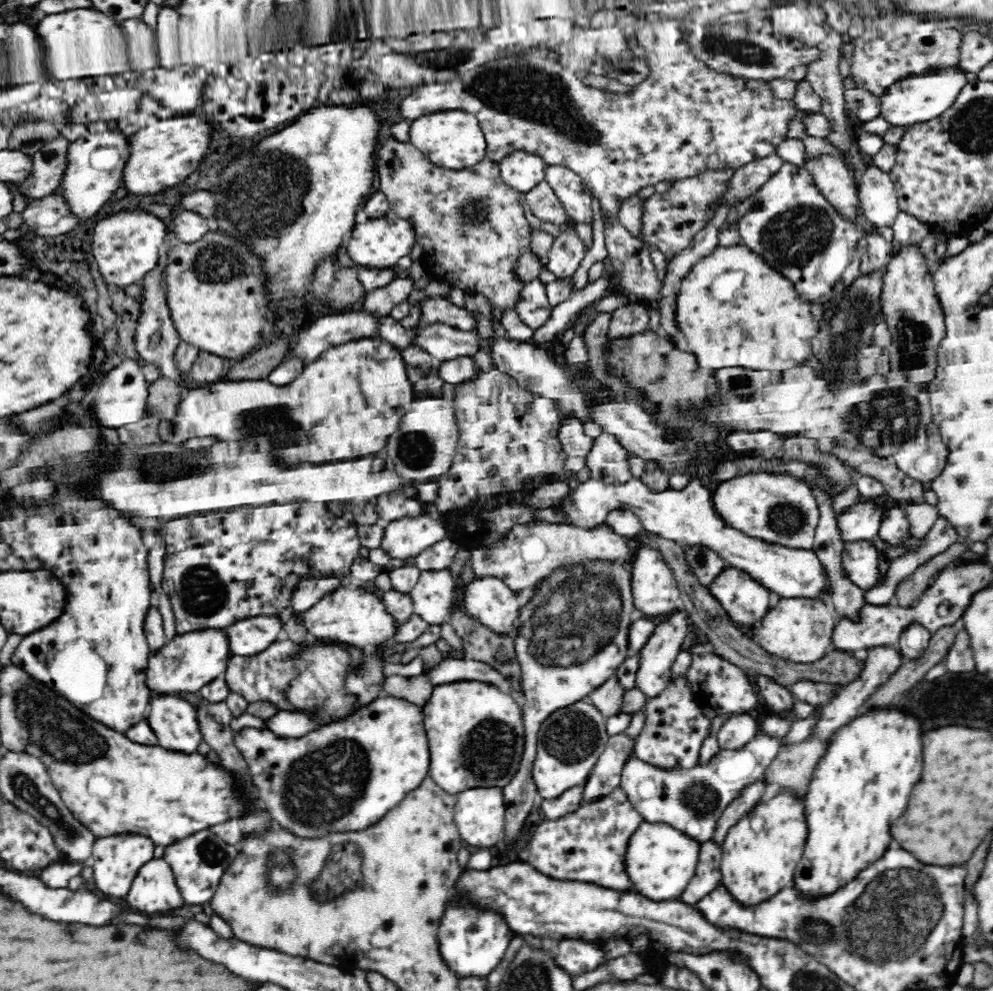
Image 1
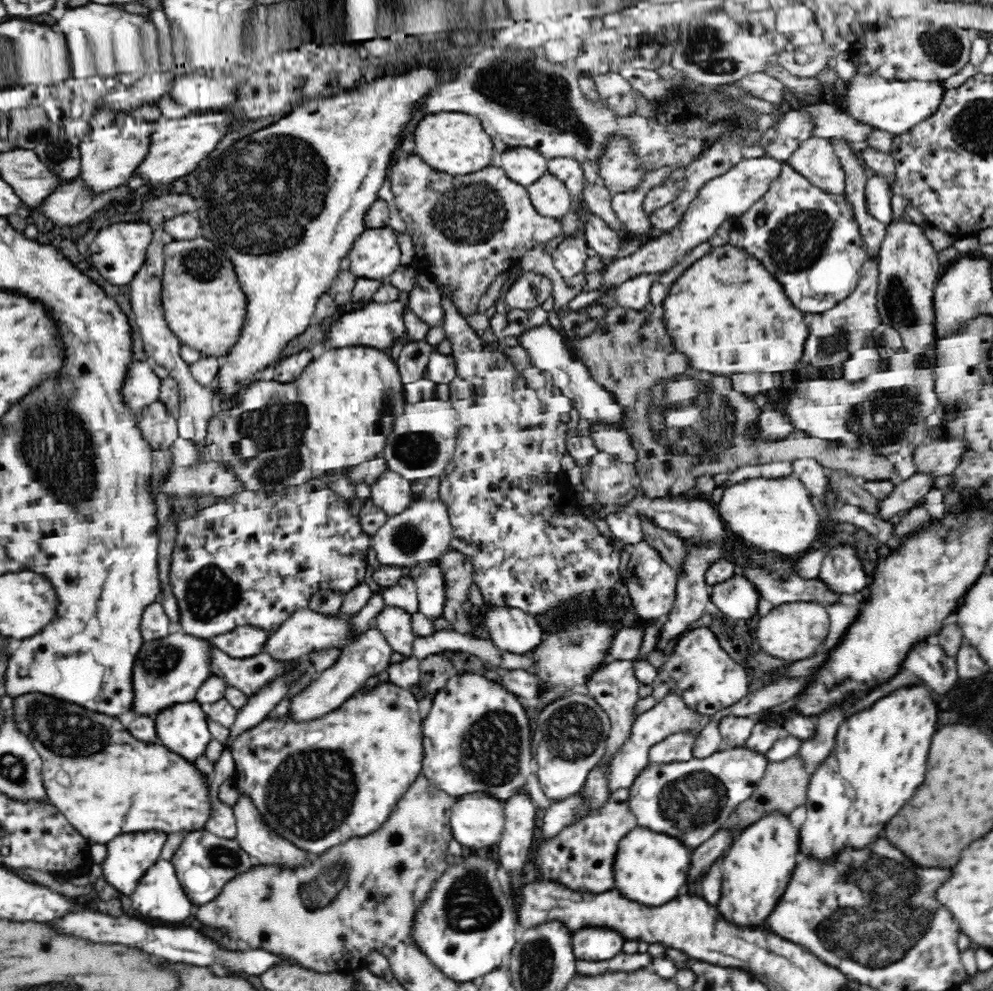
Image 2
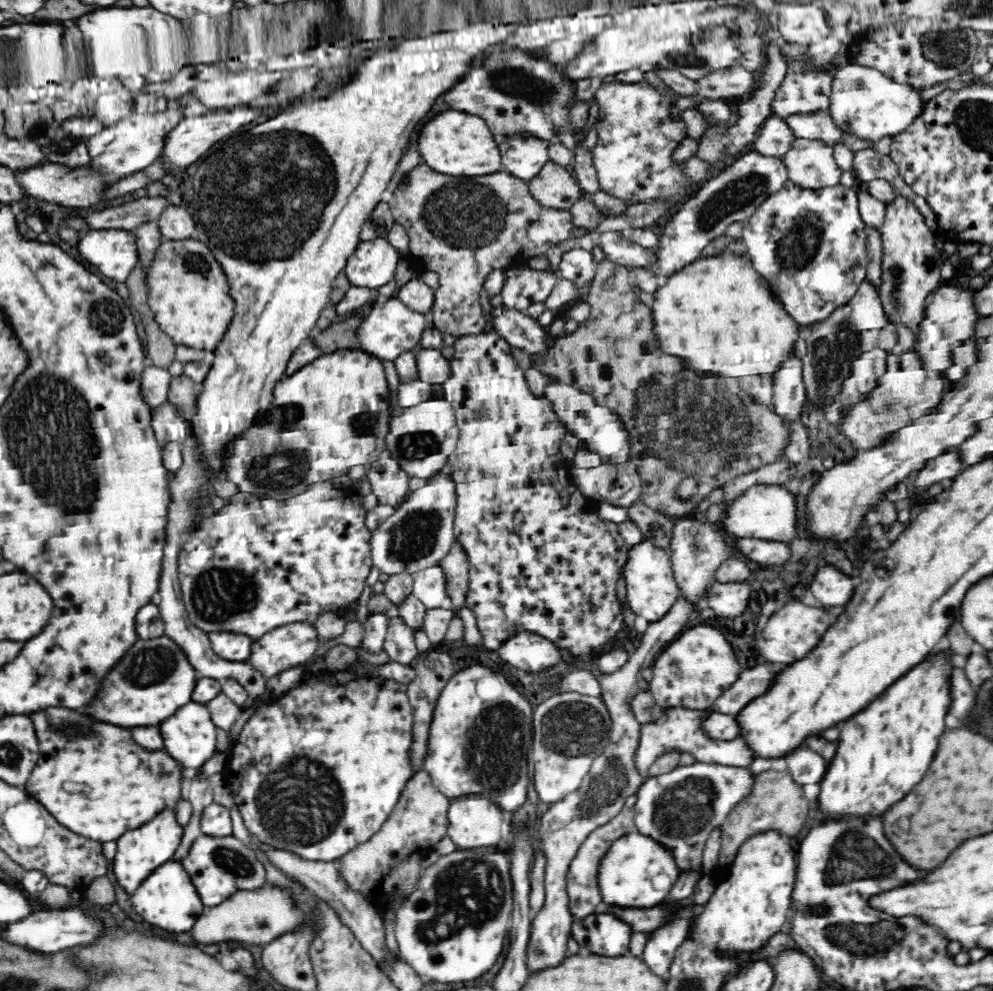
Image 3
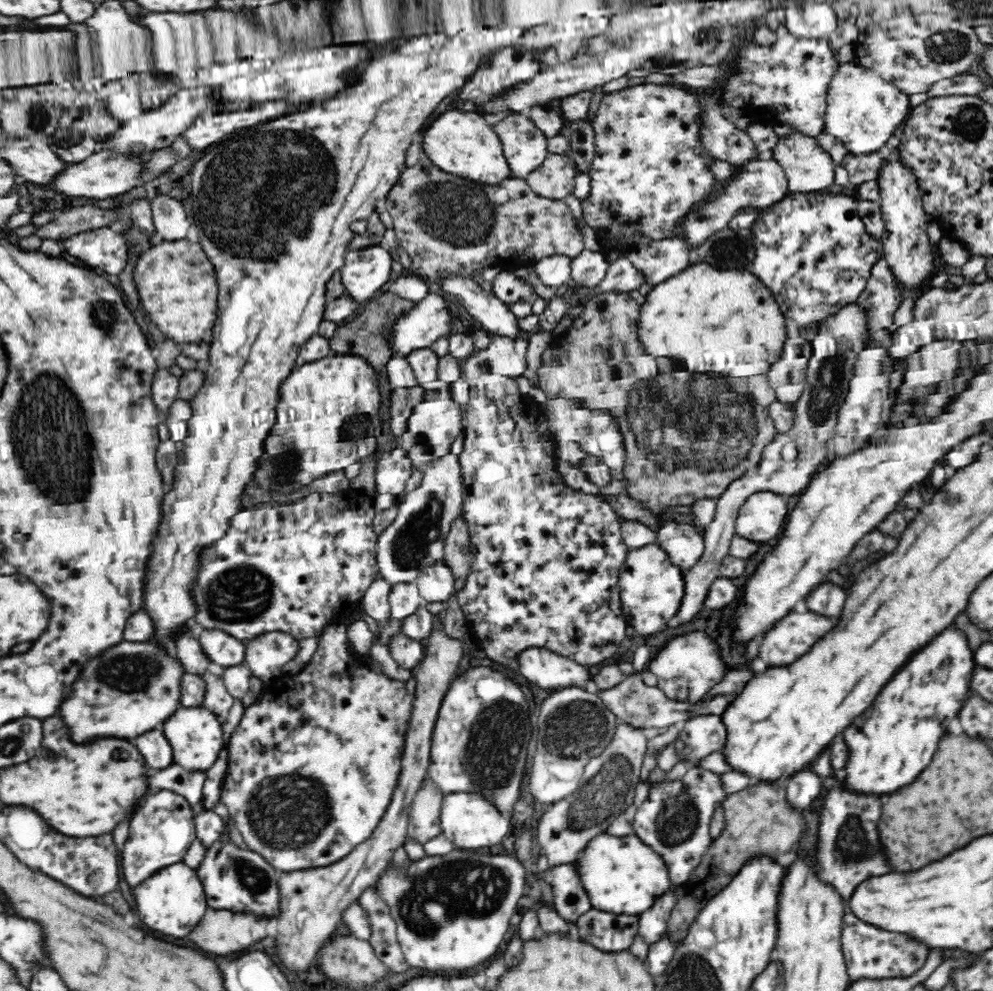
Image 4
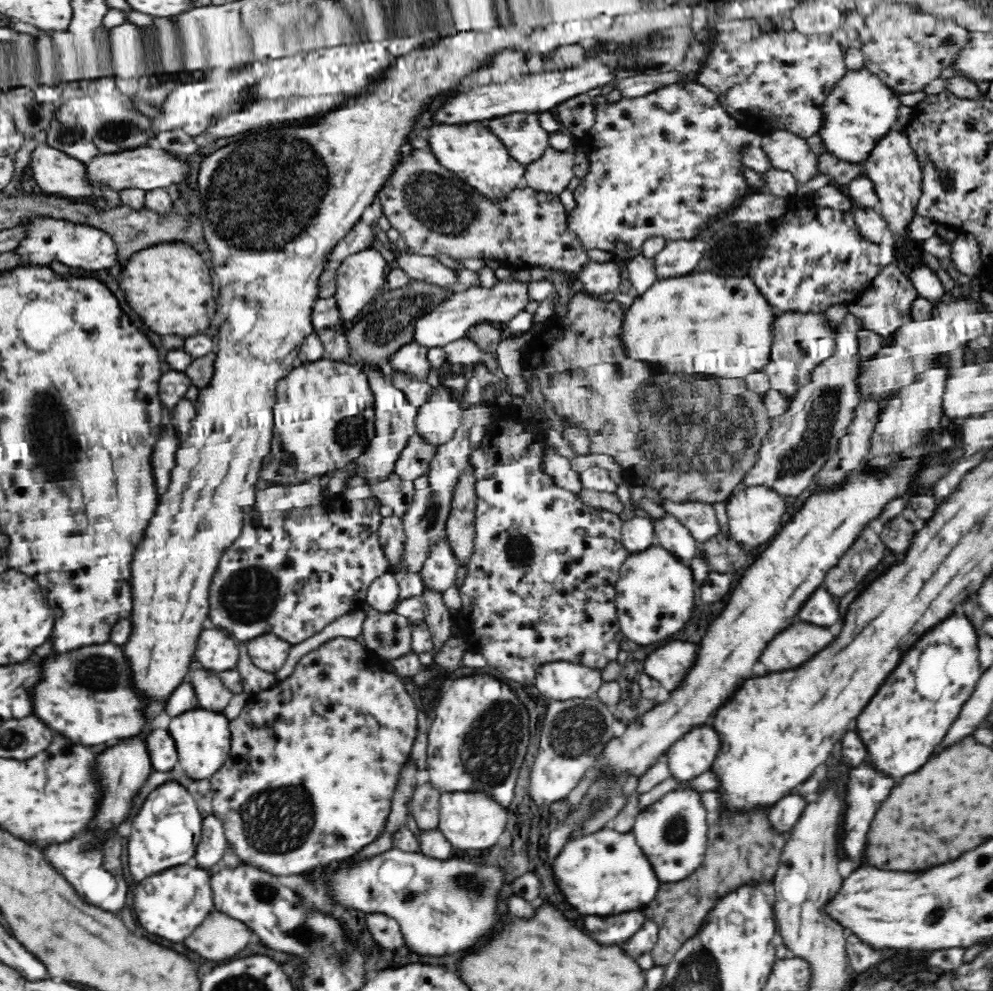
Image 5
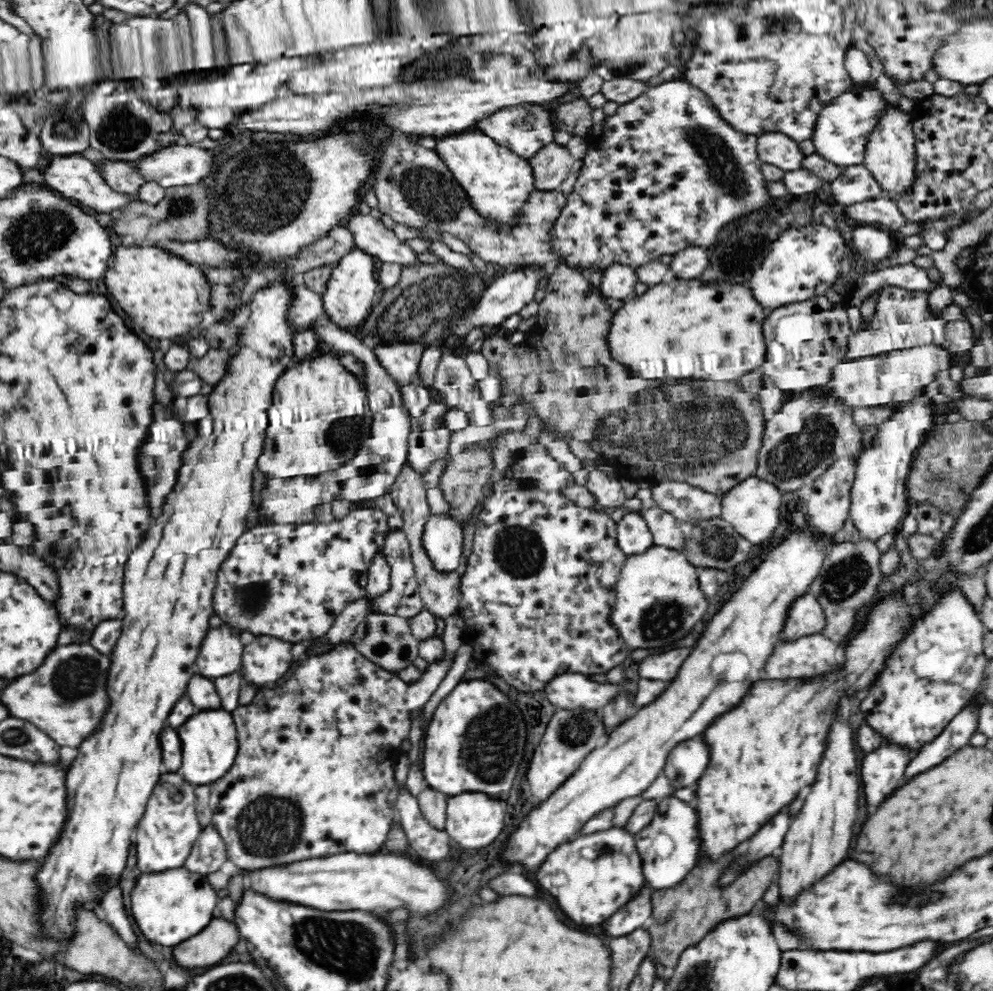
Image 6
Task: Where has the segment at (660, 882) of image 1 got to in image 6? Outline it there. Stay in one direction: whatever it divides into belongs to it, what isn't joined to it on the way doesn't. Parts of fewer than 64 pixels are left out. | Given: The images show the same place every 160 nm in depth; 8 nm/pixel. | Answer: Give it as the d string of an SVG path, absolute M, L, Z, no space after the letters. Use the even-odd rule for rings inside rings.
M616 827L579 834L569 843L562 844L550 854L534 878L574 924L584 926L602 925L604 918L610 918L646 884L633 834Z

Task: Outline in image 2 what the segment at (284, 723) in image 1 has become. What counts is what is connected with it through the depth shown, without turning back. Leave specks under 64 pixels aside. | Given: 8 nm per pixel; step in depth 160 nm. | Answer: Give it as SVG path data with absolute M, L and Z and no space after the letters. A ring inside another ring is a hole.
M375 626L363 632L356 642L340 650L339 657L332 666L318 674L308 687L290 700L288 713L293 714L298 722L308 722L334 712L348 697L361 690L368 678L386 671L393 653L386 637Z

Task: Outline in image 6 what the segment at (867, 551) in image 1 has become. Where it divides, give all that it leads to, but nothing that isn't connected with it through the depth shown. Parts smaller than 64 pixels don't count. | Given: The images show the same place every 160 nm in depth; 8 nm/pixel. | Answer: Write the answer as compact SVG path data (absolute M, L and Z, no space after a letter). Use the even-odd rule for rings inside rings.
M808 591L791 600L791 603L787 606L785 619L781 628L781 642L796 642L796 640L800 640L804 636L818 634L824 625L824 611L820 608L816 597Z

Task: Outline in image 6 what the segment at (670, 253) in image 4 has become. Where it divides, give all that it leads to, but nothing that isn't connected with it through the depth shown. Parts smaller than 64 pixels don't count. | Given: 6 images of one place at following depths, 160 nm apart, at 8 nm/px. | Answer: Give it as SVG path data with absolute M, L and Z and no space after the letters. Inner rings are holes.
M700 246L684 248L682 252L672 257L672 261L668 266L670 278L684 280L699 279L704 272L707 272L710 262L711 255L707 249Z

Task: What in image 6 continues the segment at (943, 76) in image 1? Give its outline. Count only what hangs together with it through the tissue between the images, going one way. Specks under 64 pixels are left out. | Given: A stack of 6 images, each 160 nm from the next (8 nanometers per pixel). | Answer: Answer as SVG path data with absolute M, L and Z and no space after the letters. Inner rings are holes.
M875 83L868 84L854 84L850 88L850 92L845 95L838 96L834 99L817 118L817 123L814 125L814 132L811 136L815 153L821 156L828 163L835 164L839 167L849 167L850 165L863 163L863 148L867 141L867 136L874 128L875 121L877 120L878 113L882 110L886 100L882 94L875 87Z

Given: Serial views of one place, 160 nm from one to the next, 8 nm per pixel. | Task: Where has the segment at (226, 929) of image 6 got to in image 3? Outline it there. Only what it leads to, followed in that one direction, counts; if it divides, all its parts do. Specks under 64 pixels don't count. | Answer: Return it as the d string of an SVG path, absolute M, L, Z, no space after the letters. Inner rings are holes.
M266 882L254 891L237 891L216 907L205 907L197 920L198 924L194 924L192 934L202 944L229 940L264 947L275 937L282 936L283 933L289 933L296 928L304 920L304 916L292 905L292 900L288 897L286 890L271 886L269 882Z

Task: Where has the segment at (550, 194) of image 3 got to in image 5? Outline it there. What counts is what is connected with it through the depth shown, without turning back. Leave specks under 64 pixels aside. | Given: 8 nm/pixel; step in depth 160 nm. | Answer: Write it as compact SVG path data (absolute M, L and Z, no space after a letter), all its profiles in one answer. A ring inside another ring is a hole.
M552 147L526 166L527 186L534 191L560 195L574 177L574 151L565 151Z

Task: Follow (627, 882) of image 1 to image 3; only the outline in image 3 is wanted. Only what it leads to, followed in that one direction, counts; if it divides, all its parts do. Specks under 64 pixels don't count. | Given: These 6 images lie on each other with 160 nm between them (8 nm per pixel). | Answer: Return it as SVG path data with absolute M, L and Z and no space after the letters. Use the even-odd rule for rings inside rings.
M629 796L625 802L624 807L620 813L617 813L614 818L594 828L588 836L584 839L584 842L580 844L580 848L576 850L571 863L569 864L569 869L567 872L567 891L569 894L569 909L573 914L574 919L583 919L584 916L588 914L594 914L598 904L602 902L602 893L599 891L598 884L598 869L599 861L607 853L607 849L610 845L618 840L621 836L628 834L629 832L636 831L635 827L635 796Z

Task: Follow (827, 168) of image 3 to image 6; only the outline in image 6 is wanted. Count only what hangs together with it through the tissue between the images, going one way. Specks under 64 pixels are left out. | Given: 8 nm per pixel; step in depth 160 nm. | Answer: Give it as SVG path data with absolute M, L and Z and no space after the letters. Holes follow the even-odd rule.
M767 132L757 136L757 155L763 163L785 171L798 170L805 157L797 142L781 132Z

